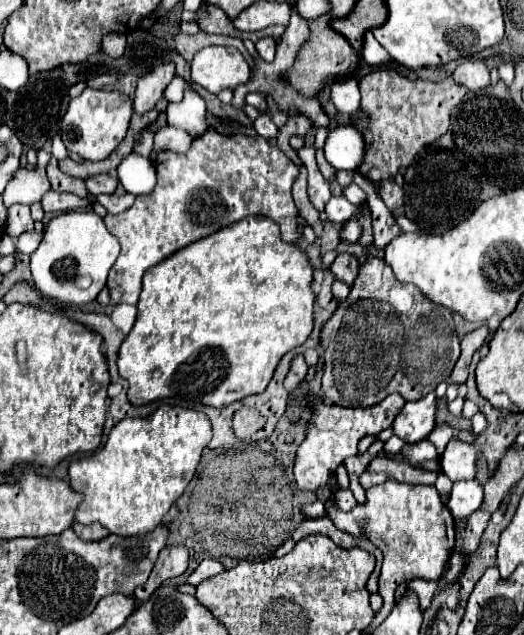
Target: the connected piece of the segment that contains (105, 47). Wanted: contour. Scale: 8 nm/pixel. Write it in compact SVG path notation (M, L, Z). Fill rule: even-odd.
M110 33L104 35L102 39L102 51L110 57L120 57L126 49L126 35L118 35L118 33Z

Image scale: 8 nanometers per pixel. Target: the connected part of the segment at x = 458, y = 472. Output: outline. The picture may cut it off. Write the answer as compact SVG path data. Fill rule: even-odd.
M456 437L450 439L440 463L418 463L418 469L441 469L453 482L474 479L478 469L478 451L472 443L464 443Z

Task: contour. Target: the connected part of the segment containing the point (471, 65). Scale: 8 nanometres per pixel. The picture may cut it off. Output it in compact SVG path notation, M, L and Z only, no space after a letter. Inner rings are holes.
M464 61L456 67L452 75L458 83L462 83L468 91L478 91L490 85L488 67L482 61Z

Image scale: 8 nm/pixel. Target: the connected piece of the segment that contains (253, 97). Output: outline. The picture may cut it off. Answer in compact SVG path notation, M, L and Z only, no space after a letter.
M258 91L248 93L248 95L244 97L244 103L254 105L256 109L260 109L260 111L266 111L266 113L268 113L268 107L266 107L266 95L264 95L264 93L258 93Z

